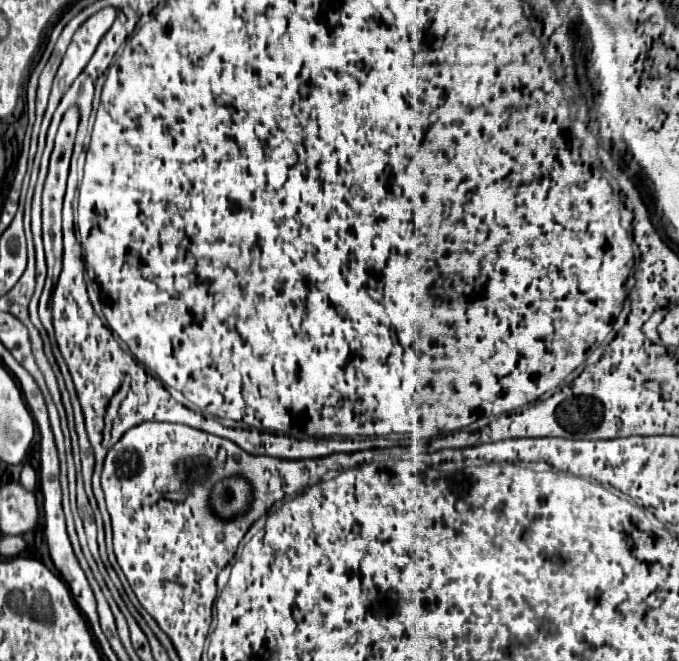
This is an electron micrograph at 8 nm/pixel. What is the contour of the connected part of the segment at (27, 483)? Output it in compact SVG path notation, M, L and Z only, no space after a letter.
M28 463L22 465L22 471L20 471L20 483L22 483L28 491L34 491L34 487L36 487L36 471L32 469L32 465L28 465Z

